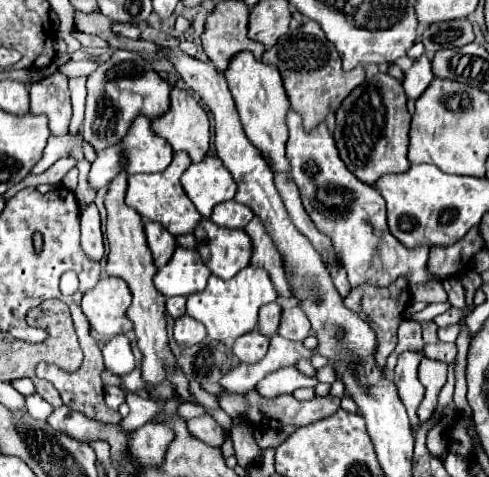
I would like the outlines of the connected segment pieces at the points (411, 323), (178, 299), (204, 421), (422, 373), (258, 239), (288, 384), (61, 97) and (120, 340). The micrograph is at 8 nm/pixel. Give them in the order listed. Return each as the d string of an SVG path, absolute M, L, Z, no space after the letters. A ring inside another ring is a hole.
M403 320L399 324L397 330L397 346L391 352L391 356L387 358L387 366L385 366L385 376L391 378L393 376L393 368L397 362L397 356L405 350L423 350L423 340L421 340L421 324L417 320Z
M173 296L173 298L167 298L167 314L171 318L179 318L185 314L185 302L187 298L185 296Z
M211 416L187 420L187 430L191 430L191 436L195 436L197 440L201 440L209 446L221 446L225 440L223 428Z
M423 358L421 366L419 366L419 380L425 386L425 398L423 398L423 404L419 406L417 416L421 422L427 422L431 418L433 410L437 408L437 396L439 396L441 388L445 386L447 364Z
M255 216L247 226L245 232L251 236L253 240L253 258L251 258L251 266L255 268L263 268L269 272L271 282L277 290L279 296L289 298L289 286L287 286L287 278L285 278L285 270L283 264L279 260L279 252L275 252L275 244L271 244L271 236L265 232L265 226L261 224L261 220Z
M285 366L285 368L279 368L275 372L271 372L269 376L265 376L259 384L257 384L257 390L265 396L265 398L273 398L273 396L279 396L279 394L291 394L295 388L301 388L301 386L311 386L315 388L317 380L315 378L309 378L309 376L303 376L297 368L293 366Z
M59 72L33 82L31 88L31 114L43 114L49 118L49 130L53 136L65 136L71 122L71 96L67 78Z
M127 336L111 338L103 348L103 358L105 358L107 370L111 370L117 376L125 376L135 368L135 358Z

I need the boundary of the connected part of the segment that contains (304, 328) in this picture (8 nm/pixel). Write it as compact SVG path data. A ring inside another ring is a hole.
M299 306L283 310L277 334L287 340L301 340L301 342L311 334L311 324L307 324L307 316L303 316L303 310Z

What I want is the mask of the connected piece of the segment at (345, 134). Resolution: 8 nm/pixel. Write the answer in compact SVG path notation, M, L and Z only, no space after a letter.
M375 74L367 84L355 88L337 110L335 142L345 166L365 184L375 186L379 176L401 174L409 170L407 146L409 146L407 98L401 82L389 74Z

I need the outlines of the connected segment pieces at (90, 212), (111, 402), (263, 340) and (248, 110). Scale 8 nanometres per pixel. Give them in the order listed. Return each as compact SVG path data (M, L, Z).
M89 204L81 214L81 248L91 260L101 260L105 254L101 220L95 204Z
M115 386L113 388L107 388L105 390L105 402L107 402L109 408L117 410L125 402L125 392L121 388L115 388Z
M255 330L255 332L247 332L247 336L239 336L239 340L235 340L233 354L245 364L255 364L255 362L263 360L263 356L267 354L267 348L269 348L269 338Z
M241 52L229 62L225 78L249 142L255 144L261 156L269 162L271 172L283 172L291 180L291 166L287 164L287 158L285 158L285 142L289 138L287 112L291 110L291 104L283 88L279 70L275 70L273 66L261 64L259 60L255 60L251 52Z

